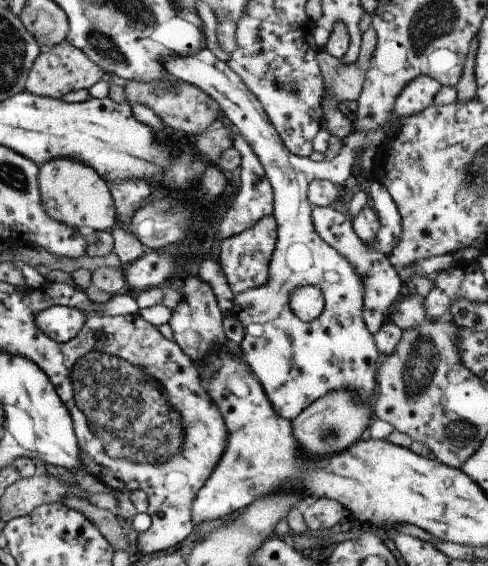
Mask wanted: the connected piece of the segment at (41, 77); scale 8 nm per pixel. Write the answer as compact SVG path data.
M63 41L54 44L50 48L40 48L40 54L36 56L32 66L28 68L26 80L24 80L25 91L31 94L60 99L60 96L75 90L89 89L102 79L106 79L106 74L78 48Z

